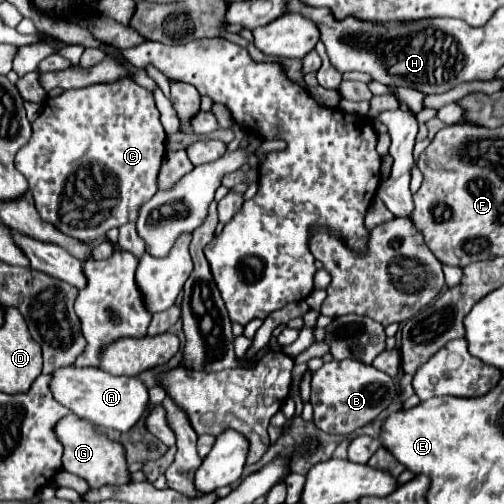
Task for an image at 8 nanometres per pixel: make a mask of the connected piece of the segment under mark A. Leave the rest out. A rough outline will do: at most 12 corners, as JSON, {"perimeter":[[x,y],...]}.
{"perimeter":[[61,367],[53,397],[77,417],[127,433],[149,405],[139,377]]}

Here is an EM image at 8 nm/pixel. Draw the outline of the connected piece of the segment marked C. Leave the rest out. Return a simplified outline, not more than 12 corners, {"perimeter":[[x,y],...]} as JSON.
{"perimeter":[[131,79],[47,99],[15,157],[91,241],[157,193],[165,131]]}

